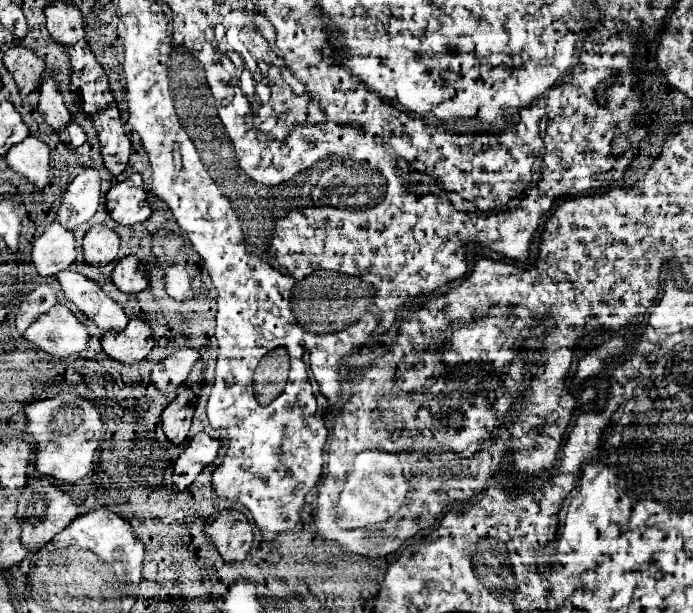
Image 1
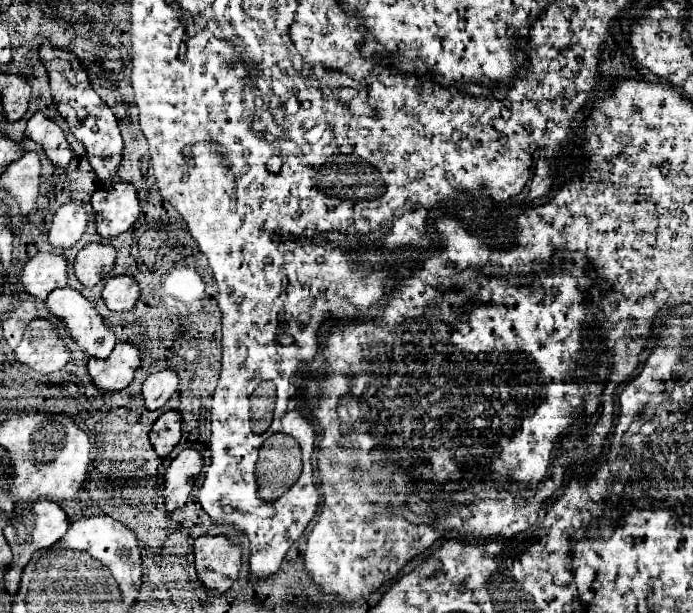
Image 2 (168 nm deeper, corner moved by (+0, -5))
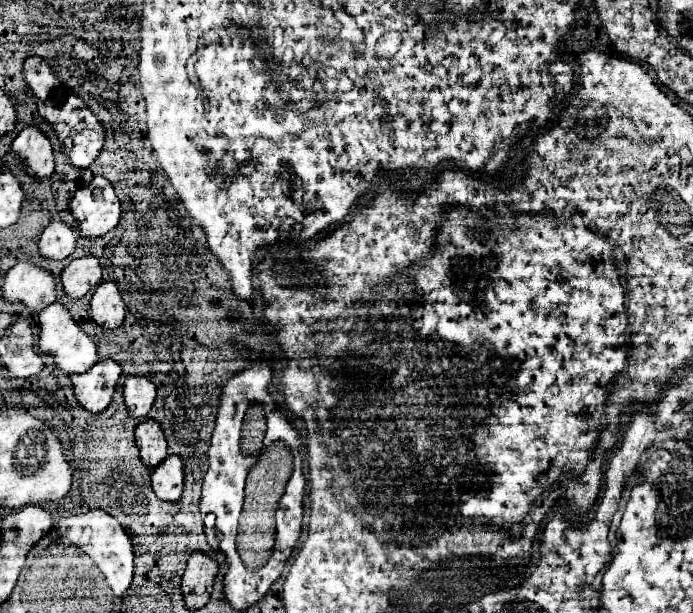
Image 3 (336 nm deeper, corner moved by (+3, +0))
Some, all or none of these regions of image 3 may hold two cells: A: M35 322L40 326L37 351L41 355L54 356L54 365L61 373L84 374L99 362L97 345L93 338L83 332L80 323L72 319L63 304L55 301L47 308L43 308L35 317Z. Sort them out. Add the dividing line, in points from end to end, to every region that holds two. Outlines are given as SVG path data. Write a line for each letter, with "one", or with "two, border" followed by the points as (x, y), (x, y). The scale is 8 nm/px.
A: one

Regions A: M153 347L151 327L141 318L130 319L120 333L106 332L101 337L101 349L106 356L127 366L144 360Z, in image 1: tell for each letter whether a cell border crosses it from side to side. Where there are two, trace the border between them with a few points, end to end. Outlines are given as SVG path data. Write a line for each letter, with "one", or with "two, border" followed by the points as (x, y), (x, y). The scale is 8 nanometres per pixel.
A: one

